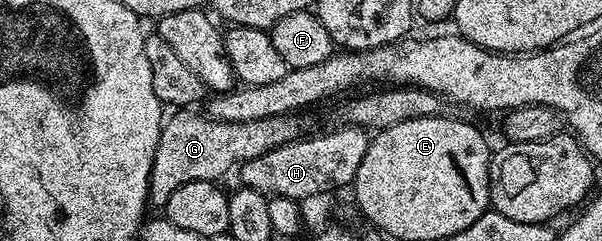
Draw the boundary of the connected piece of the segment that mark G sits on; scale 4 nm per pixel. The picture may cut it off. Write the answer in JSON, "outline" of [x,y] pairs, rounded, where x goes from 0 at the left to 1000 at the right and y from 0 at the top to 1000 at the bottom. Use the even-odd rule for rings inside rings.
{"outline":[[[314,452],[297,456],[302,461],[286,477],[284,490],[281,477],[269,515],[269,560],[262,585],[249,718],[246,838],[251,859],[274,859],[279,813],[306,763],[319,763],[326,747],[362,755],[380,714],[382,689],[394,693],[452,614],[465,614],[490,585],[503,552],[493,485],[478,473],[417,506],[374,506],[336,465],[314,473],[309,461]]]}

